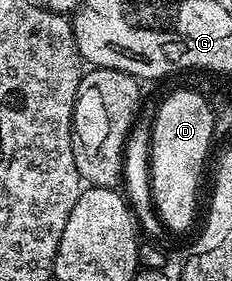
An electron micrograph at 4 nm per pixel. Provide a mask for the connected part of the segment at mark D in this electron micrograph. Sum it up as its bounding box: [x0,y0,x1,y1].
[151,90,216,230]

